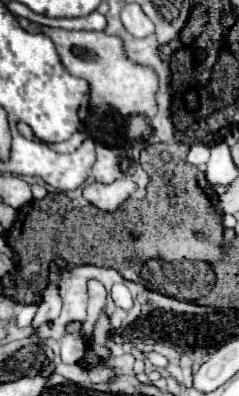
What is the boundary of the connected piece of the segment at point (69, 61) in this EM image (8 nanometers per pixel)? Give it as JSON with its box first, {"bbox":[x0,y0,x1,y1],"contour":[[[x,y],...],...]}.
{"bbox":[17,17,157,117],"contour":[[[17,17],[17,21],[23,29],[31,33],[47,35],[55,43],[55,49],[63,67],[71,75],[87,79],[87,83],[91,85],[91,97],[93,97],[91,105],[105,103],[115,111],[119,111],[121,115],[131,115],[131,113],[139,113],[143,117],[155,115],[155,91],[157,91],[155,73],[149,67],[131,63],[121,51],[121,41],[117,37],[111,37],[103,31],[93,33],[93,31],[67,31],[57,27],[45,27],[45,25],[31,23],[23,17]]]}

